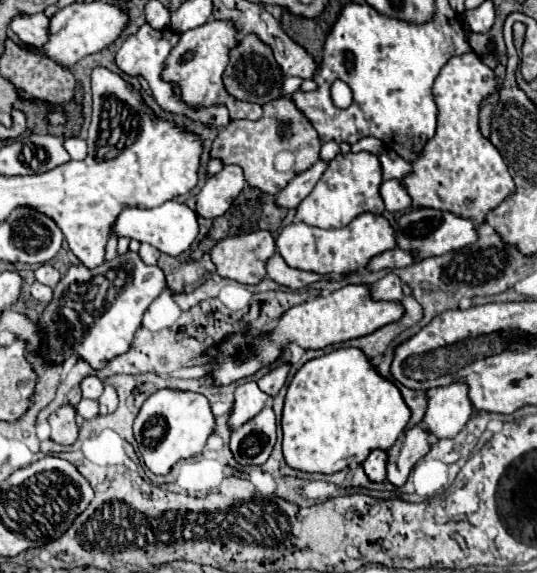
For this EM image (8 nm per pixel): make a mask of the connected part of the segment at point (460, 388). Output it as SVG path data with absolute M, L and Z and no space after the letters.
M452 383L428 391L428 411L422 423L438 439L448 439L458 435L472 415L474 407L470 403L466 383Z

